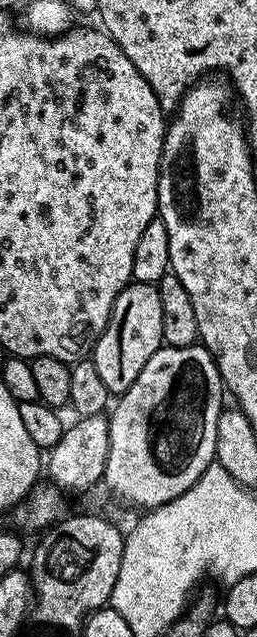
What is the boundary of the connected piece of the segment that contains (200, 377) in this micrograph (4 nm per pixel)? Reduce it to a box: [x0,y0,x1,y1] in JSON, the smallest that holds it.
[102,344,224,508]

